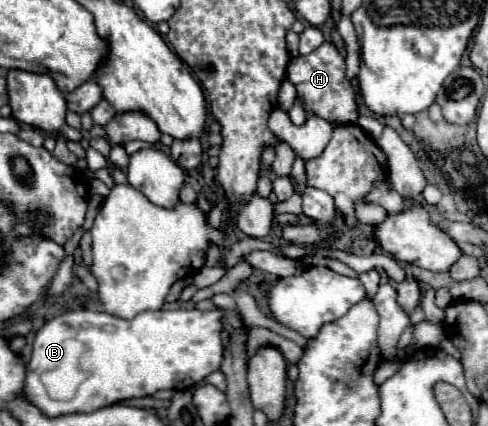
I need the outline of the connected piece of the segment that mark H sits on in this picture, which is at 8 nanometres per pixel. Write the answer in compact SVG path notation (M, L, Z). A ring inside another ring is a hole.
M323 42L311 54L293 60L287 68L287 80L291 80L297 86L297 94L305 100L307 112L313 112L329 122L339 122L339 124L357 122L355 90L345 78L345 60L331 42Z

